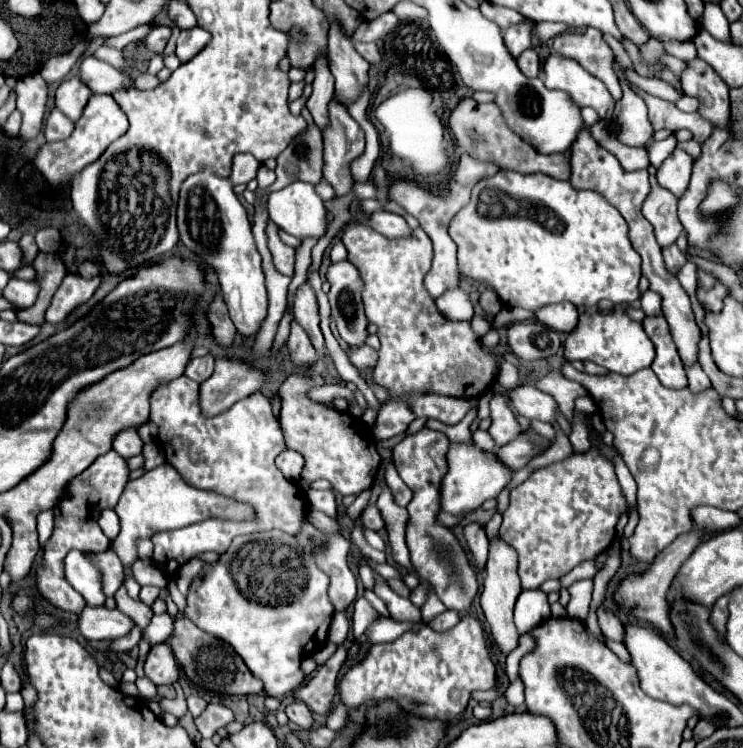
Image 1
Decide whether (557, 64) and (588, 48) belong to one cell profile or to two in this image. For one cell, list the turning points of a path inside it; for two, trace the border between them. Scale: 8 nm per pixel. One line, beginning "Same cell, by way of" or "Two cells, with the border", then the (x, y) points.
Two cells, with the border (570, 56), (571, 59), (578, 61), (591, 75), (600, 79), (607, 86), (611, 97), (616, 102)

